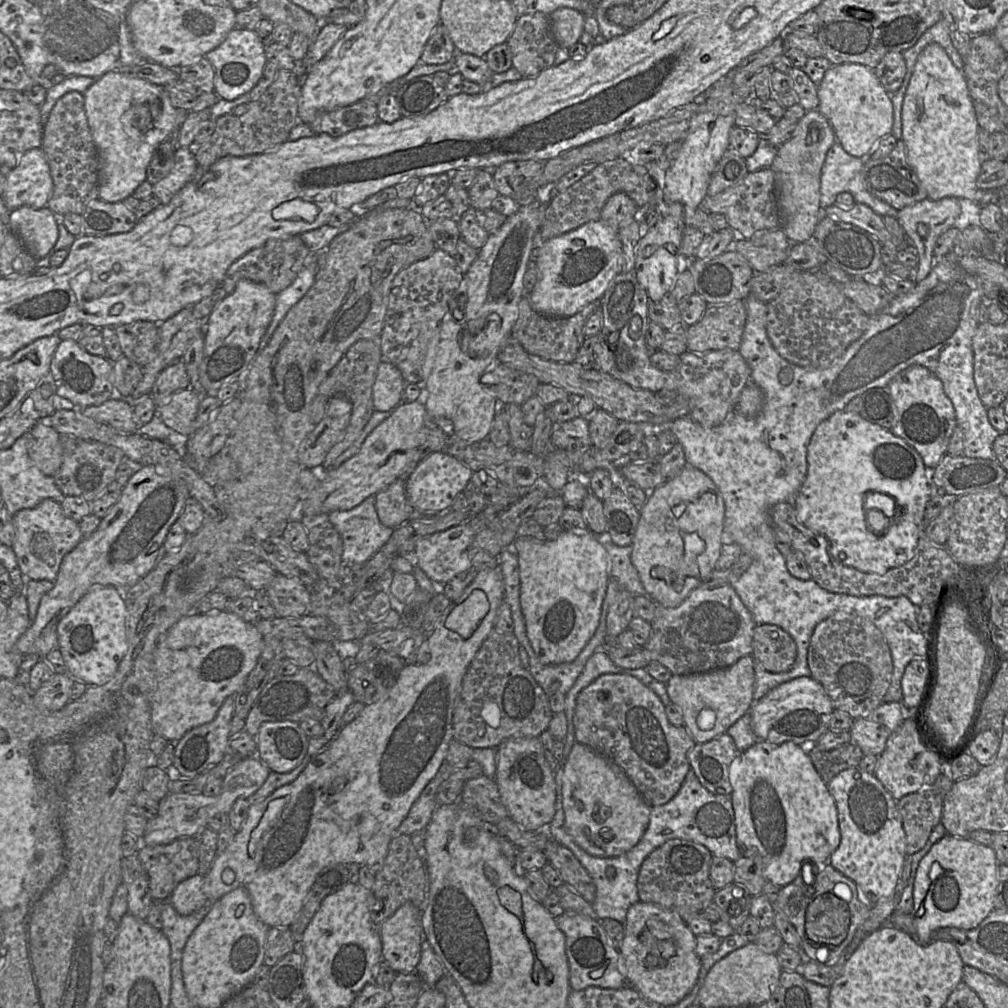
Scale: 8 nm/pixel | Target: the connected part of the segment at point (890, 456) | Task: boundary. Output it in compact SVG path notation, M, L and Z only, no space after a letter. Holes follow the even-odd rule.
M836 411L829 418L822 421L814 431L807 448L807 474L806 478L792 500L792 504L796 510L796 516L800 523L820 534L828 541L828 548L830 555L835 561L844 566L853 567L861 572L884 574L889 569L904 565L912 559L914 550L917 546L920 536L923 534L925 526L923 525L923 516L925 507L930 500L930 478L931 470L933 468L926 468L919 453L911 447L905 440L895 436L889 429L885 429L877 424L873 424L865 420L860 414L849 411ZM869 492L880 492L889 495L895 500L896 506L902 509L900 517L892 517L890 519L890 526L882 535L875 535L872 533L866 523L866 510L864 509L864 498Z

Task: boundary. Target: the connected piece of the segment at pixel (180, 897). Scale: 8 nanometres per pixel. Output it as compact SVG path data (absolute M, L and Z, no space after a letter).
M195 874L185 879L176 886L168 898L168 902L179 915L187 916L210 906L211 903L203 892L204 877Z

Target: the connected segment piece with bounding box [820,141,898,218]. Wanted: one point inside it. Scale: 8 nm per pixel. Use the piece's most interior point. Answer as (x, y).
(841, 172)

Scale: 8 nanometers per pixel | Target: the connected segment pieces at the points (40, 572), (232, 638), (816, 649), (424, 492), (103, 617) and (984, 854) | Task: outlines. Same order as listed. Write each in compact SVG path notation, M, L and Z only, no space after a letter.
M50 498L34 508L18 511L13 515L13 524L14 541L11 547L27 580L55 581L63 557L83 538L79 523L67 517L61 504Z
M230 611L208 614L193 614L182 617L159 640L154 652L154 690L151 696L151 722L153 731L168 740L169 743L178 742L189 730L211 722L223 702L228 696L235 695L246 678L256 666L261 655L264 638L253 623L247 623Z
M835 612L816 625L808 647L807 664L811 671L811 677L823 686L832 702L834 710L842 711L853 719L868 717L881 703L883 703L883 698L890 686L893 673L893 663L890 649L879 629L870 620L846 612Z
M433 452L422 459L405 479L408 503L420 513L437 513L449 509L470 481L473 471L454 456Z
M95 587L89 591L58 623L58 649L73 679L79 679L88 686L107 683L115 674L128 650L127 609L117 588Z
M945 835L934 843L921 859L914 881L912 915L917 941L923 945L930 943L932 934L941 928L971 930L979 926L995 910L998 867L992 846L952 835Z

